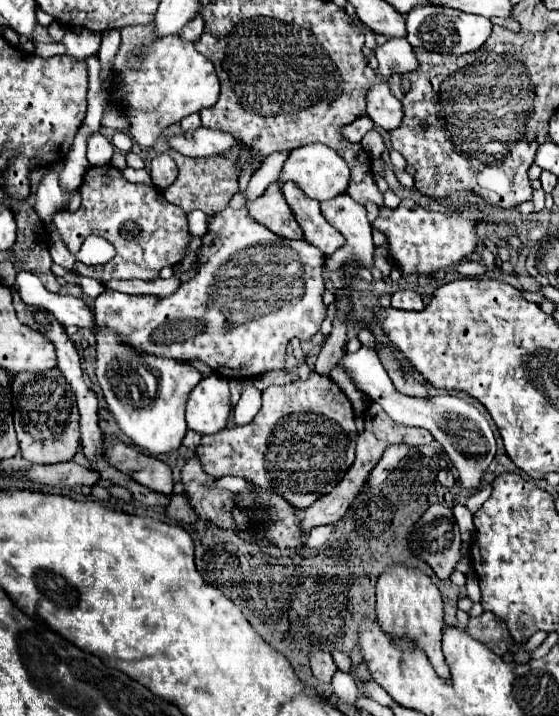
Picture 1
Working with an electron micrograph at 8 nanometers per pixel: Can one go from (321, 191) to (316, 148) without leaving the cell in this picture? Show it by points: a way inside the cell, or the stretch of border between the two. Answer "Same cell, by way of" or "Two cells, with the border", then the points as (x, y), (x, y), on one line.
Same cell, by way of (316, 174)

